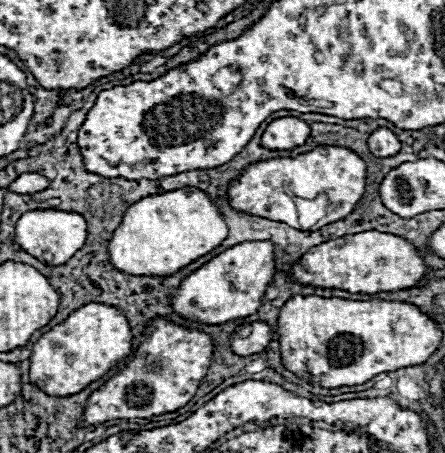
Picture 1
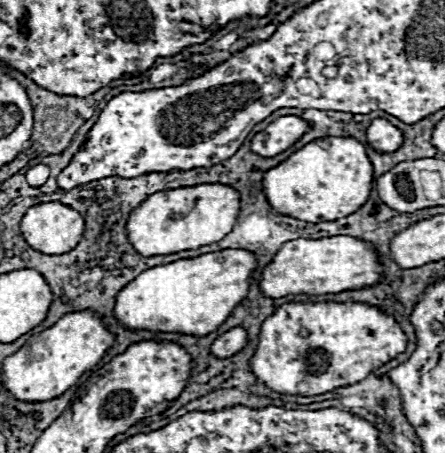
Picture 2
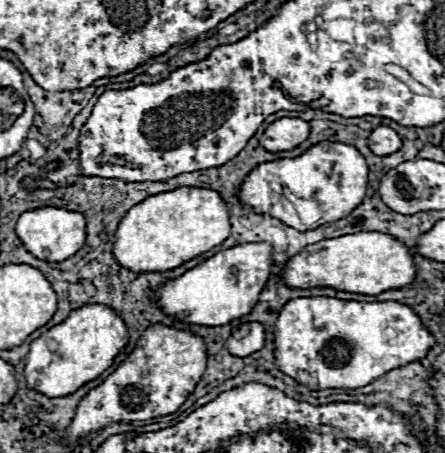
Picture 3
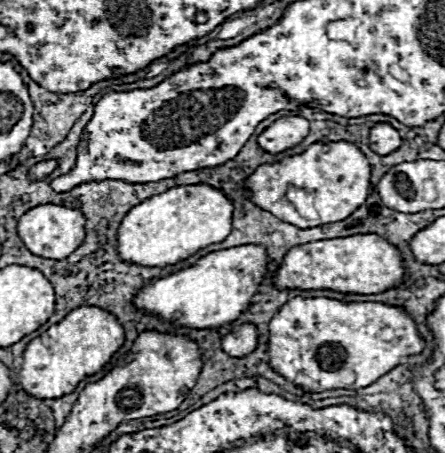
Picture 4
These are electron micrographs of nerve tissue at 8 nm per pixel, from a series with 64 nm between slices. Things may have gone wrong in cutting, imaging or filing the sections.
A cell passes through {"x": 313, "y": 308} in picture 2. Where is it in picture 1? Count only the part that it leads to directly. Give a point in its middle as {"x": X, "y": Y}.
{"x": 335, "y": 342}

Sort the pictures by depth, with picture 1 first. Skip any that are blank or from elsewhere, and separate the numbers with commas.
1, 3, 4, 2

